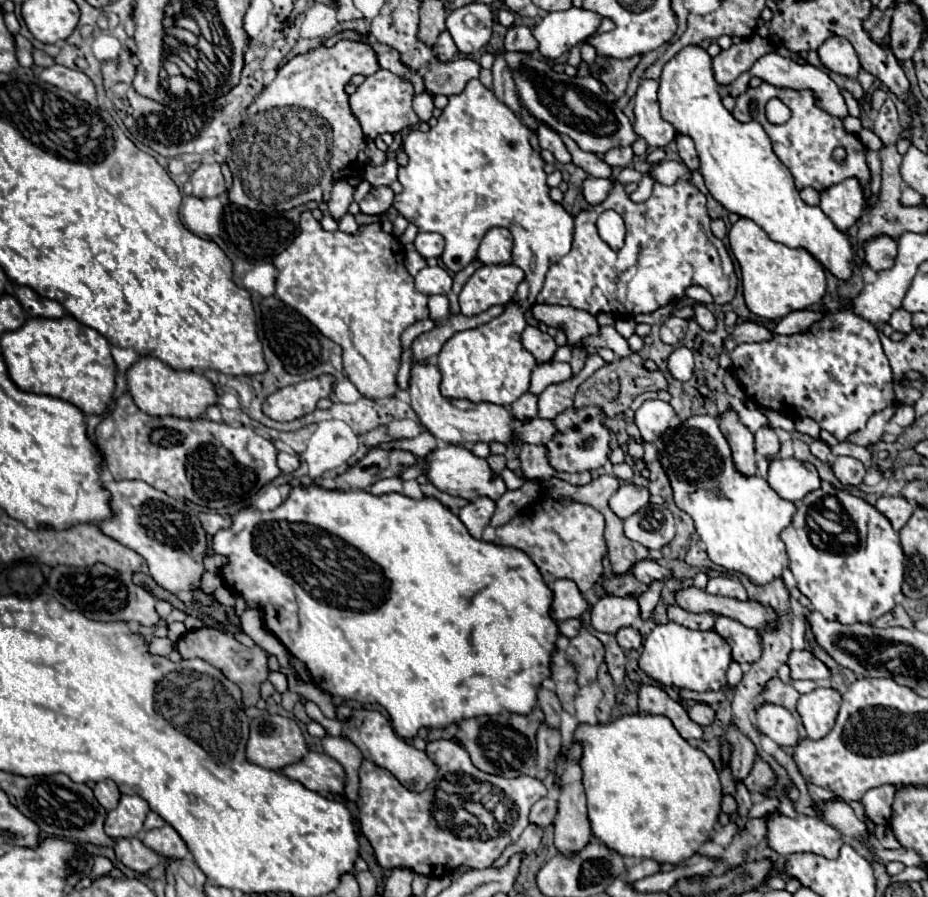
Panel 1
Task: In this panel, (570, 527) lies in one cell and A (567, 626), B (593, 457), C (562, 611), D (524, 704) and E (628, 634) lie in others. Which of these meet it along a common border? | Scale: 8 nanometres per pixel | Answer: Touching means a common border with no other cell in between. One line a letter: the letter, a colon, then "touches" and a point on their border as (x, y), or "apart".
A: apart
B: apart
C: touches (570, 580)
D: touches (530, 560)
E: apart

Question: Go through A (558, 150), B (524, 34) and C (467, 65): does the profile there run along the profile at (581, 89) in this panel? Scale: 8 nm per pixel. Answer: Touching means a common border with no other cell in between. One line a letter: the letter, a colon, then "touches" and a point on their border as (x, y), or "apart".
A: touches (550, 127)
B: touches (518, 50)
C: apart

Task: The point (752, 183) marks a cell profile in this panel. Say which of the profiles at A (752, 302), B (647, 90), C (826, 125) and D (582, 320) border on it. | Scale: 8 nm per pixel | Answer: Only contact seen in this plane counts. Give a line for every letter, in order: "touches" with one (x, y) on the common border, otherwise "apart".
A: touches (782, 242)
B: touches (660, 112)
C: touches (771, 147)
D: apart

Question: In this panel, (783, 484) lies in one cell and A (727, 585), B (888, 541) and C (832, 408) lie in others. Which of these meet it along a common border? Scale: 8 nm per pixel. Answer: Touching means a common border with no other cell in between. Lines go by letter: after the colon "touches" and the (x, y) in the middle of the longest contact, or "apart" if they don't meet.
A: apart
B: touches (806, 494)
C: apart

